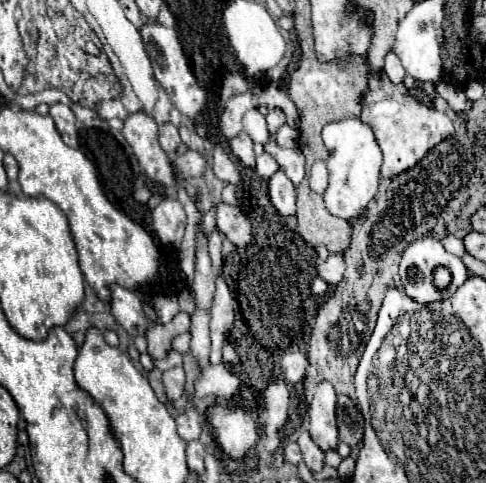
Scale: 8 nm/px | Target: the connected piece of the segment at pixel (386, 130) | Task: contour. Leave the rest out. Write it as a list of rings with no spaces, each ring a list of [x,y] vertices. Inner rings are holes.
[[[385,72],[373,74],[369,80],[369,92],[363,98],[361,120],[371,126],[377,144],[383,150],[383,166],[381,176],[393,178],[395,174],[405,172],[415,166],[435,144],[443,138],[453,136],[453,122],[445,112],[437,112],[435,108],[427,108],[413,100],[403,84],[391,84]]]

